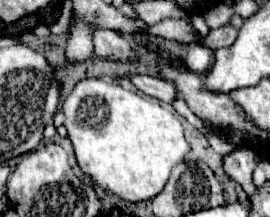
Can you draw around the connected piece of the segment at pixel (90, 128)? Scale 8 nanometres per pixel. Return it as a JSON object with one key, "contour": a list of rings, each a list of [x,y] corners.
{"contour":[[[82,79],[74,85],[72,93],[62,103],[62,113],[66,115],[66,129],[68,139],[74,145],[76,161],[80,169],[90,175],[100,187],[112,191],[114,195],[122,197],[124,201],[148,201],[156,197],[168,177],[174,165],[180,161],[202,161],[192,155],[192,147],[186,141],[184,125],[188,122],[180,116],[171,104],[164,103],[154,97],[144,95],[140,91],[131,91],[131,83],[118,84],[118,79],[106,81],[106,79]]]}

